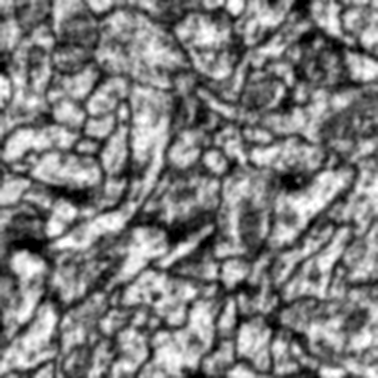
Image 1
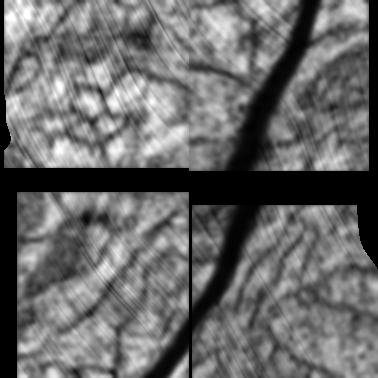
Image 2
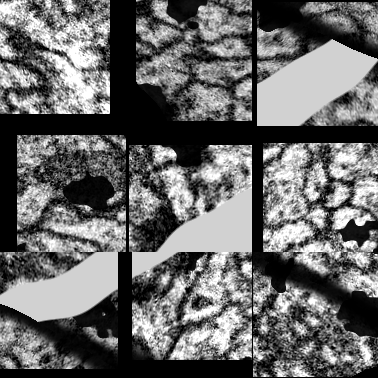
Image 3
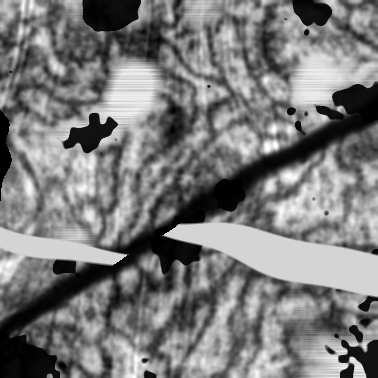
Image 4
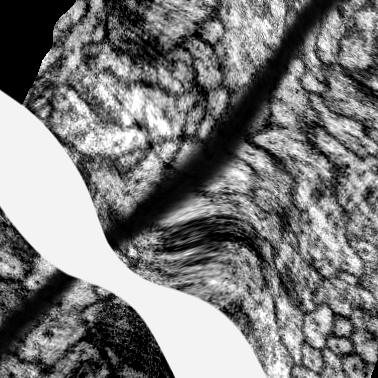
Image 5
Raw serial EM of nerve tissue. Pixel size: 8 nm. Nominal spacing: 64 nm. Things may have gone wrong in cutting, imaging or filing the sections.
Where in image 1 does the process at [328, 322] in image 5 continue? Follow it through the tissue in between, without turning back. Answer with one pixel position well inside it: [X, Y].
[43, 376]

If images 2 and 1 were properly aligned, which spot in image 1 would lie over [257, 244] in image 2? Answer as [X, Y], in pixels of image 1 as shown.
[277, 243]

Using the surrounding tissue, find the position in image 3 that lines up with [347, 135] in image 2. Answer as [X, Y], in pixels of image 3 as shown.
[277, 367]

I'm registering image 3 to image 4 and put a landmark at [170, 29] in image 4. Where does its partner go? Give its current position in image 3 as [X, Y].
[222, 263]

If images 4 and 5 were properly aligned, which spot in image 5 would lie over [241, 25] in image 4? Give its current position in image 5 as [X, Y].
[110, 64]

